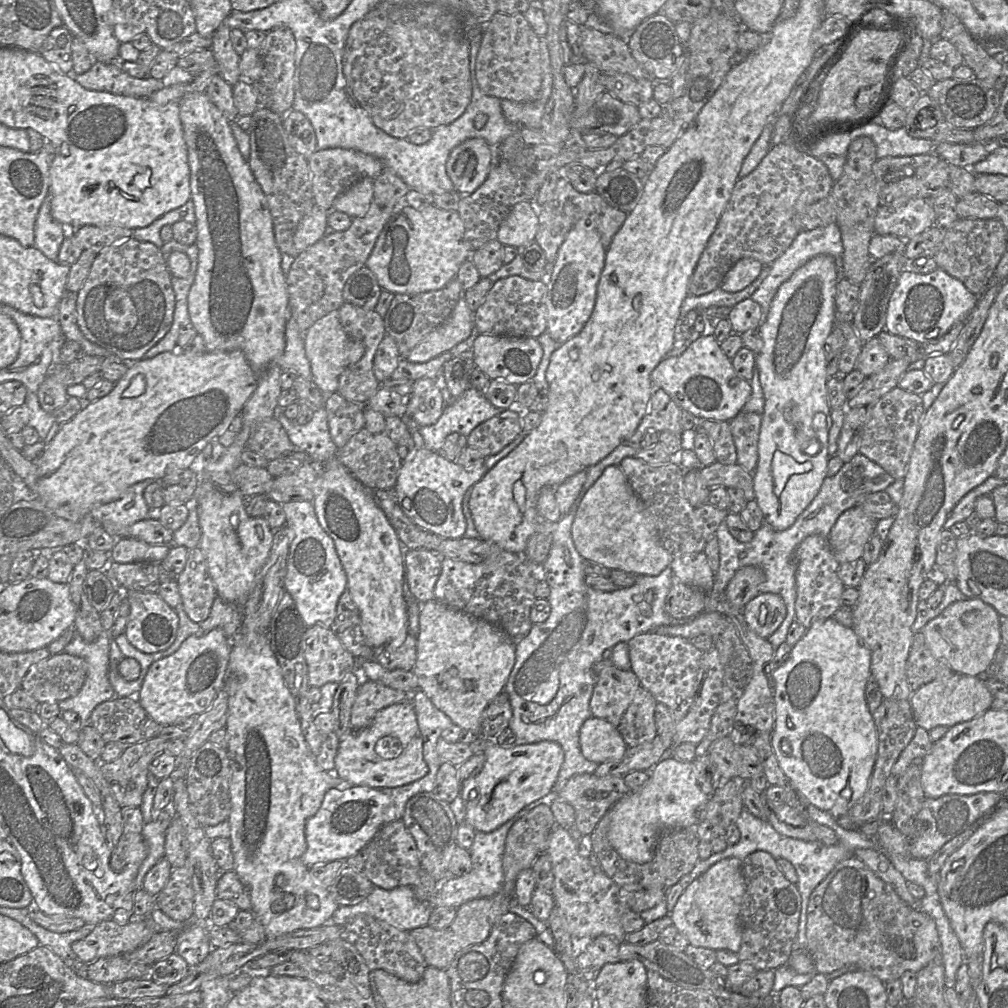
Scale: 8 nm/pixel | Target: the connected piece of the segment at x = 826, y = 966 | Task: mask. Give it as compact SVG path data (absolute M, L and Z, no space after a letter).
M859 858L840 861L813 890L807 910L807 946L815 971L828 975L845 965L855 965L883 982L900 979L907 971L917 973L941 958L941 944L934 920L925 912L903 901L893 887L879 878Z

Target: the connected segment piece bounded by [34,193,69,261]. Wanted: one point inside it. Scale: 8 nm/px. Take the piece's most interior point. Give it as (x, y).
(48, 233)

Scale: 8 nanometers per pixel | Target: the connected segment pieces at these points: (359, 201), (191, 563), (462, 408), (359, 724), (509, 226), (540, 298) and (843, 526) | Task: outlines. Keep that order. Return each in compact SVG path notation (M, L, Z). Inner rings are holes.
M367 177L355 183L335 199L333 209L351 218L363 217L373 202L374 180Z
M199 547L188 551L185 567L176 582L186 614L196 623L204 621L218 594L206 558Z
M470 387L461 396L454 398L451 404L446 405L438 421L432 425L419 425L406 413L400 418L411 434L418 431L422 435L424 447L438 452L449 434L457 432L467 437L477 425L503 410L505 409L492 405L484 392Z
M362 680L351 709L351 731L360 731L369 727L380 710L408 701L410 696L411 694L395 690L380 682Z
M535 201L519 202L502 222L497 240L504 246L524 248L534 242L538 231L539 210Z
M520 276L497 280L474 312L474 326L480 334L516 338L537 338L547 328L547 285Z
M860 506L843 512L832 527L828 541L838 563L862 558L864 547L876 531L876 522Z

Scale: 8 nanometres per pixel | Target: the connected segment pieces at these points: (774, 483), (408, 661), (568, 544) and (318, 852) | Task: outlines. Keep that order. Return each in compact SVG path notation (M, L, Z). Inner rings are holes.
M819 255L812 258L779 287L770 308L765 312L765 319L758 328L763 347L756 355L756 367L765 402L753 484L755 501L763 513L764 521L776 531L784 531L795 523L816 497L827 477L830 459L829 431L833 422L828 403L829 377L824 345L834 328L836 285L840 277L840 269L833 257ZM810 439L817 439L821 444L820 451L814 456L807 455L802 449L802 444Z
M408 634L400 646L385 646L378 650L376 661L388 670L413 671L417 657L417 636Z
M621 443L607 457L595 465L585 469L586 480L572 505L570 511L563 515L559 521L550 522L542 519L545 529L553 535L553 542L547 559L541 565L541 574L550 587L548 597L551 612L548 619L542 623L533 624L529 633L516 641L515 664L509 675L504 692L508 695L512 707L512 718L508 728L515 736L520 736L521 742L515 738L516 746L537 743L540 741L552 741L558 743L564 751L564 761L560 768L558 778L552 791L545 797L530 804L530 810L542 804L551 804L558 798L558 793L567 781L577 774L592 774L598 768L598 764L587 760L581 753L579 734L582 724L592 717L590 700L597 682L594 665L603 659L604 650L612 649L619 642L628 642L634 636L655 631L661 626L668 626L683 622L688 619L674 619L665 610L665 599L673 583L673 571L666 567L659 575L636 575L634 585L627 588L619 588L612 592L604 592L592 589L585 582L584 560L577 551L572 538L572 523L578 506L595 481L602 475L604 469L611 465L619 465L625 457L635 457L637 445Z
M340 785L329 789L316 814L305 825L306 850L302 862L311 867L335 860L346 861L356 855L383 825L388 798L380 789L367 786Z

